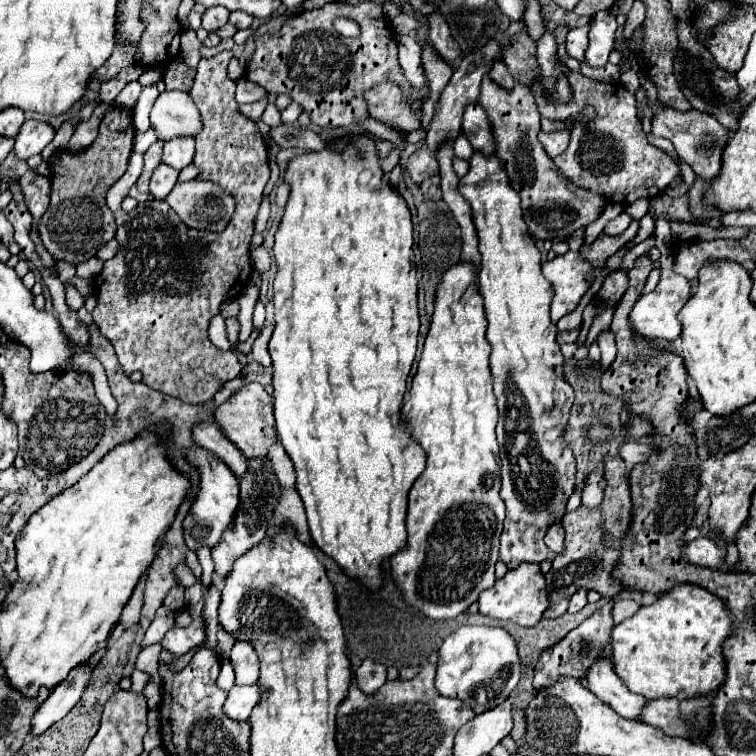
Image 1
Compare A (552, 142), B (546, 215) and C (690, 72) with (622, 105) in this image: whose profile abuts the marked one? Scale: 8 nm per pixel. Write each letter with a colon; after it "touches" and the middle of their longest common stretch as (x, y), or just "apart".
A: touches (566, 147)
B: touches (577, 184)
C: apart

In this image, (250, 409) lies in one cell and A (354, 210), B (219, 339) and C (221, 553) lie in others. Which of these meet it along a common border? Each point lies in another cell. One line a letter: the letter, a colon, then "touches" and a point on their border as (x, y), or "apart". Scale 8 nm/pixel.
A: touches (273, 415)
B: apart
C: touches (257, 456)

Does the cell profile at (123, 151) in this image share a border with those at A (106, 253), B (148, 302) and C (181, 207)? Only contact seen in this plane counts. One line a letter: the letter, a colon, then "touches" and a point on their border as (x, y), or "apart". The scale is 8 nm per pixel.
A: touches (103, 245)
B: touches (112, 212)
C: apart

